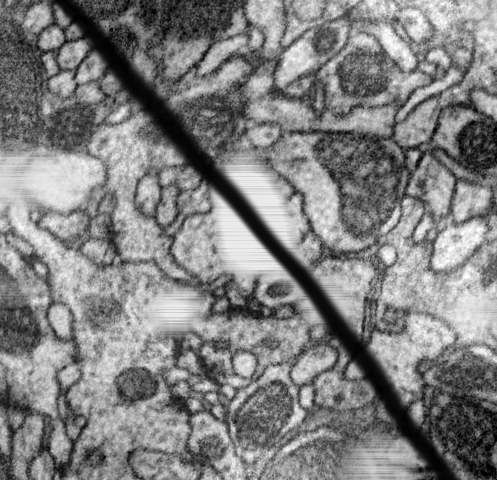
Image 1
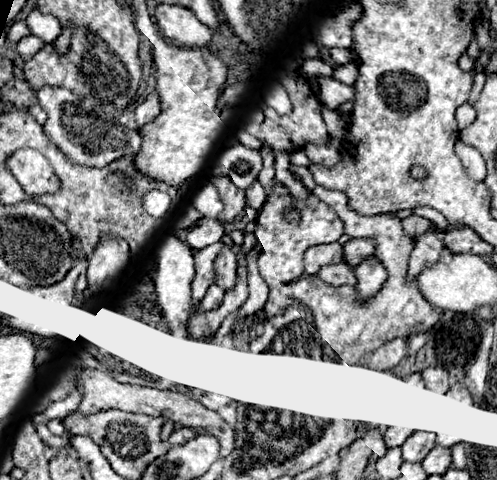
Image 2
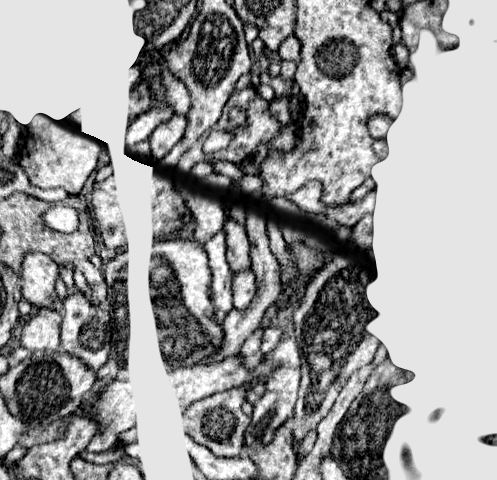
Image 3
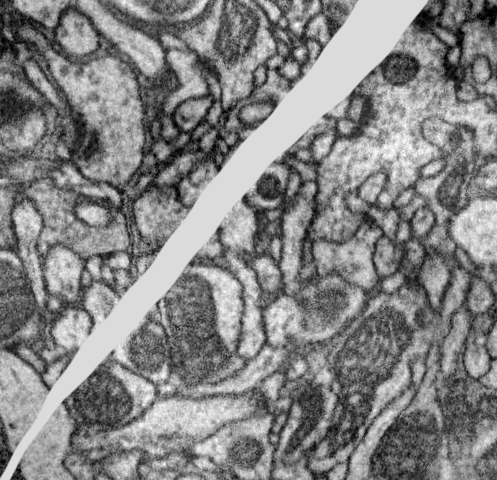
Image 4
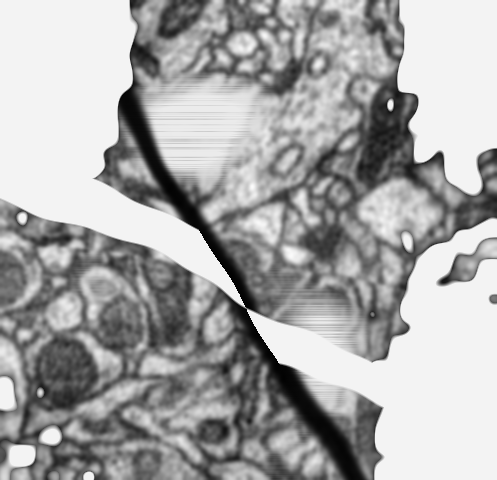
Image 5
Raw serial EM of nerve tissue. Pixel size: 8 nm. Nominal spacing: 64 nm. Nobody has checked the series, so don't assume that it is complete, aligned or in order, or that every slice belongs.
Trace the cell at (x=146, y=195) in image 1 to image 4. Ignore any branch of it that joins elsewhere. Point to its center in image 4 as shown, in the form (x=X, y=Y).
(x=434, y=276)

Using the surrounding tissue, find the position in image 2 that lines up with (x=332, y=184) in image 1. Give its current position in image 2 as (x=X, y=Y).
(x=163, y=299)

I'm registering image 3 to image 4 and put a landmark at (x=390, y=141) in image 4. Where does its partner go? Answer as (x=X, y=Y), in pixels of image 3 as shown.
(x=332, y=141)

